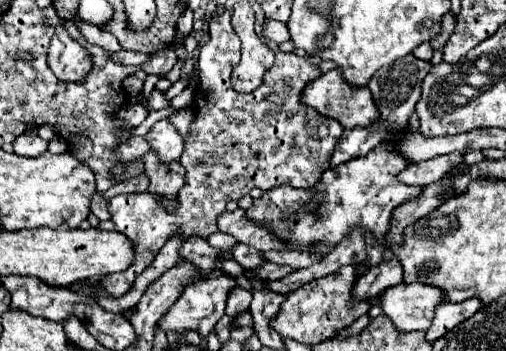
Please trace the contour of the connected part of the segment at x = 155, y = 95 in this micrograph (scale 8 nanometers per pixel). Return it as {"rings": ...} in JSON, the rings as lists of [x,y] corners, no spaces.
{"rings":[[[154,87],[154,91],[152,91],[150,97],[148,97],[148,105],[150,105],[150,109],[164,109],[164,107],[168,107],[170,103],[166,101],[164,93],[162,93],[158,87]]]}

